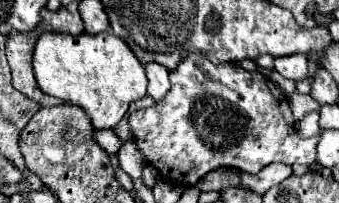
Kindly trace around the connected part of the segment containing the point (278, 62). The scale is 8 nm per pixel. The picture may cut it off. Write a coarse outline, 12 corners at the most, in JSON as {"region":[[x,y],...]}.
{"region":[[306,55],[274,59],[274,69],[292,81],[308,77]]}

